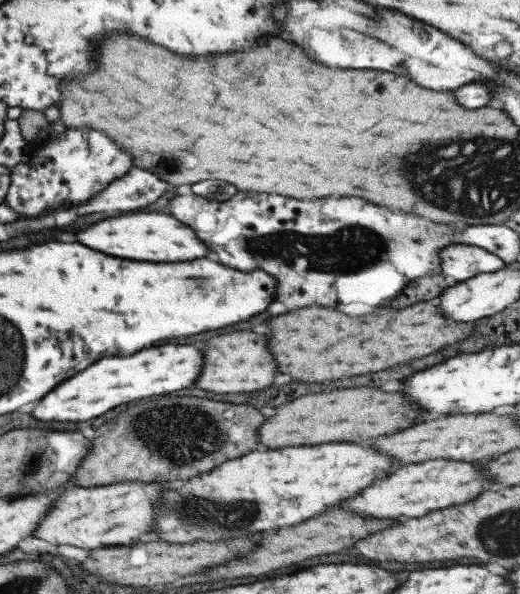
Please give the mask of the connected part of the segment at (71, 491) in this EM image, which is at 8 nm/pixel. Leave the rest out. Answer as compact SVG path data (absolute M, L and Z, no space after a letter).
M124 481L112 485L94 487L70 486L62 490L54 505L44 514L44 518L34 528L34 537L52 545L72 545L80 549L134 544L154 536L154 515L156 503L152 503L158 491L164 490L164 483L142 483Z

